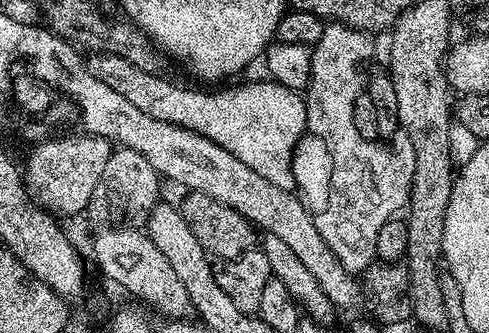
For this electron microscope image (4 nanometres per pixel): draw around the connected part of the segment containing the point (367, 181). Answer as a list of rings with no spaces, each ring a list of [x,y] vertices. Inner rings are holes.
[[[327,23],[320,34],[320,42],[313,46],[312,78],[306,88],[306,132],[317,144],[299,143],[294,150],[294,186],[297,195],[302,198],[302,205],[308,210],[312,222],[316,222],[316,230],[320,230],[320,238],[336,254],[340,266],[344,270],[361,274],[375,263],[376,234],[384,222],[395,219],[409,205],[412,174],[416,166],[416,150],[412,150],[412,138],[404,130],[399,130],[389,141],[379,142],[360,138],[356,131],[356,122],[352,122],[352,110],[356,106],[356,98],[363,95],[364,75],[362,67],[366,60],[374,56],[374,44],[367,33],[359,28],[349,28],[346,24]]]

